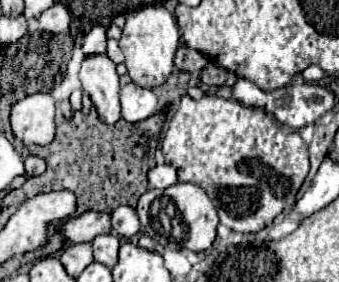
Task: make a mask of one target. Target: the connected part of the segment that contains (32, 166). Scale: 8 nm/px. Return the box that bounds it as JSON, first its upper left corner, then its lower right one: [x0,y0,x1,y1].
[24,155,46,177]

